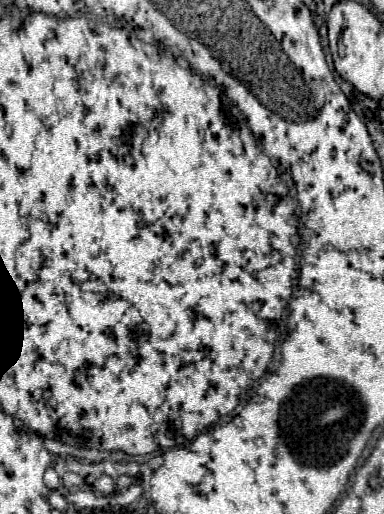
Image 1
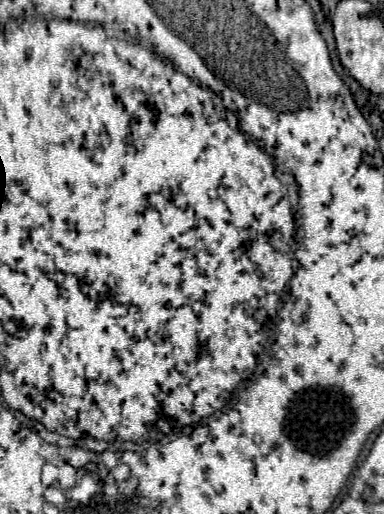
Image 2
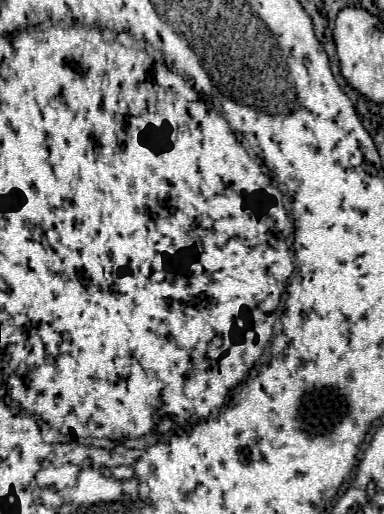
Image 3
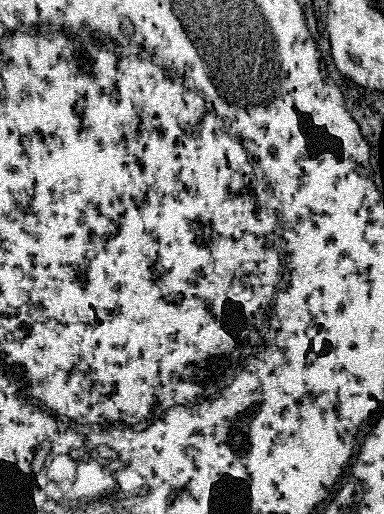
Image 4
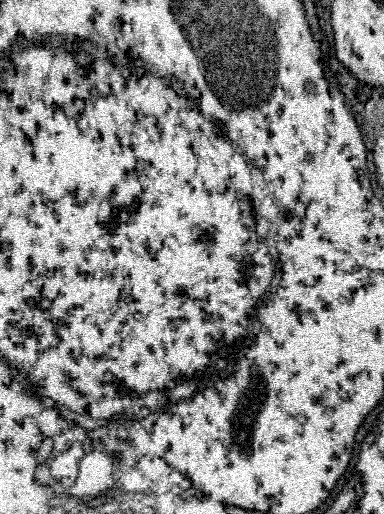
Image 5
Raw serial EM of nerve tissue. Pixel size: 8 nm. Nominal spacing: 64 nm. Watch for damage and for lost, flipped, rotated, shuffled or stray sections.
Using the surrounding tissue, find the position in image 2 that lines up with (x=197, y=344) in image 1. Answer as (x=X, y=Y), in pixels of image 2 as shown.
(x=194, y=344)

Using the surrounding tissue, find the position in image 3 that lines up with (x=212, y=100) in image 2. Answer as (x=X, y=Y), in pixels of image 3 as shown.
(x=209, y=101)

